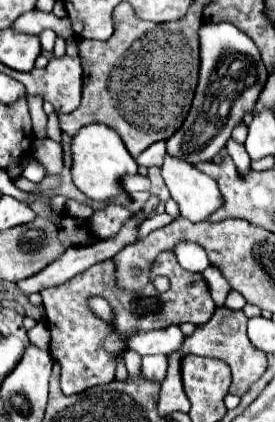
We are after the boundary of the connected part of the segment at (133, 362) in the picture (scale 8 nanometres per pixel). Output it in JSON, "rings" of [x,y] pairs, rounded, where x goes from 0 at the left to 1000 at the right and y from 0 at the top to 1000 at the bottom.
{"rings":[[[458,829],[451,834],[451,858],[458,858],[458,872],[465,872],[465,886],[495,891],[502,877],[509,877],[509,844],[480,829]]]}

